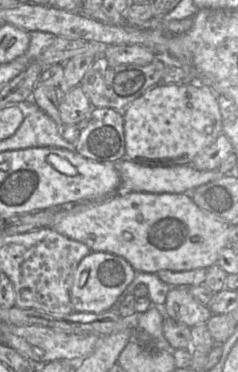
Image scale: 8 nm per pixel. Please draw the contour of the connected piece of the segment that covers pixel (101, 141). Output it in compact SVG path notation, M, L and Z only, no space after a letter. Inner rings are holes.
M93 108L88 125L73 145L77 153L90 160L122 160L126 152L122 111L113 108Z

